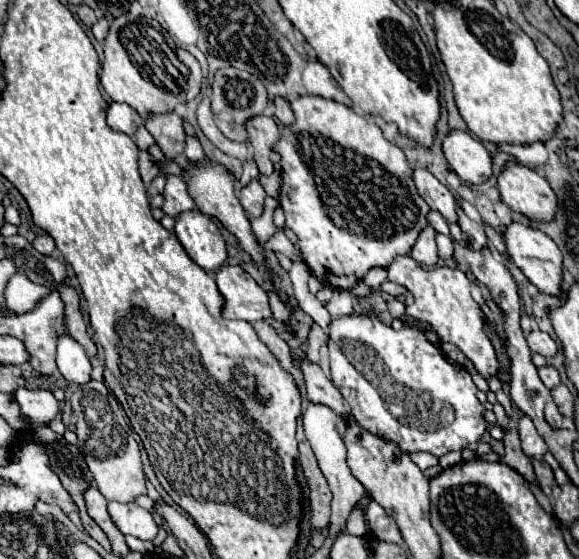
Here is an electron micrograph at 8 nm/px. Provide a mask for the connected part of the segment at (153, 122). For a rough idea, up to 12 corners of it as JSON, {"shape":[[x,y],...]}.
{"shape":[[175,112],[143,120],[169,160],[184,153],[183,119]]}

